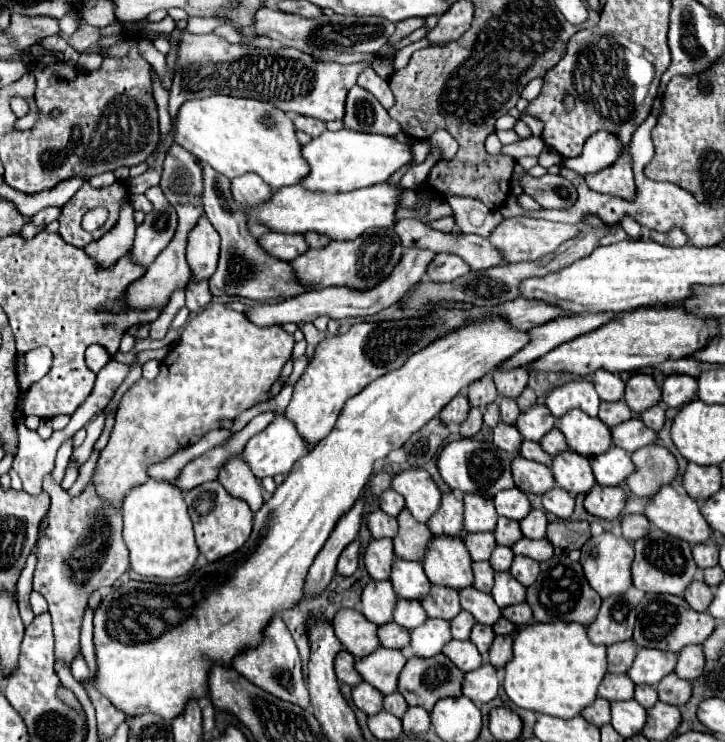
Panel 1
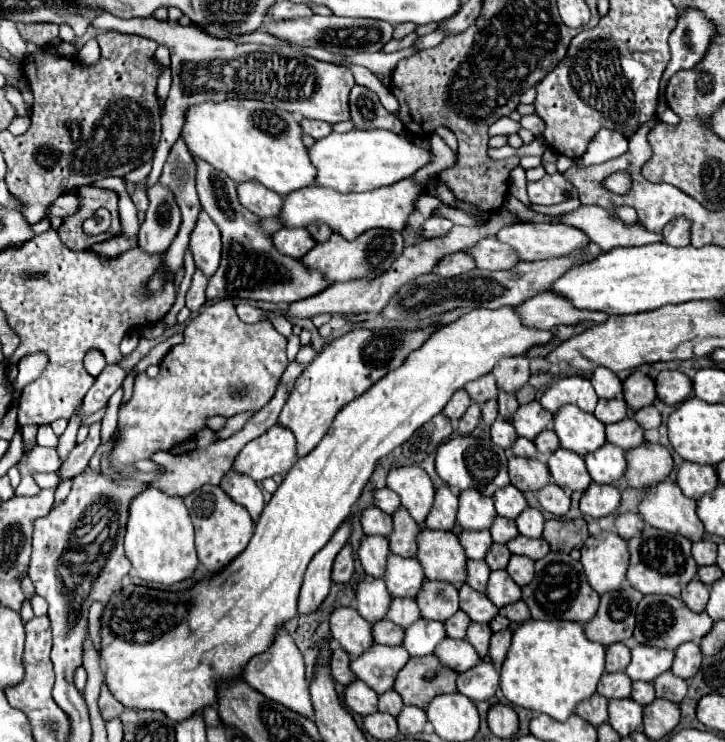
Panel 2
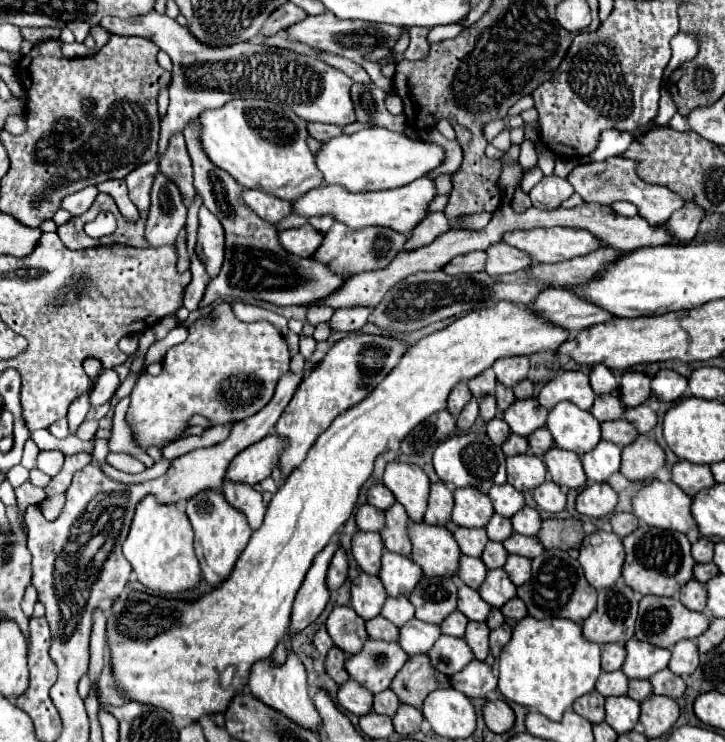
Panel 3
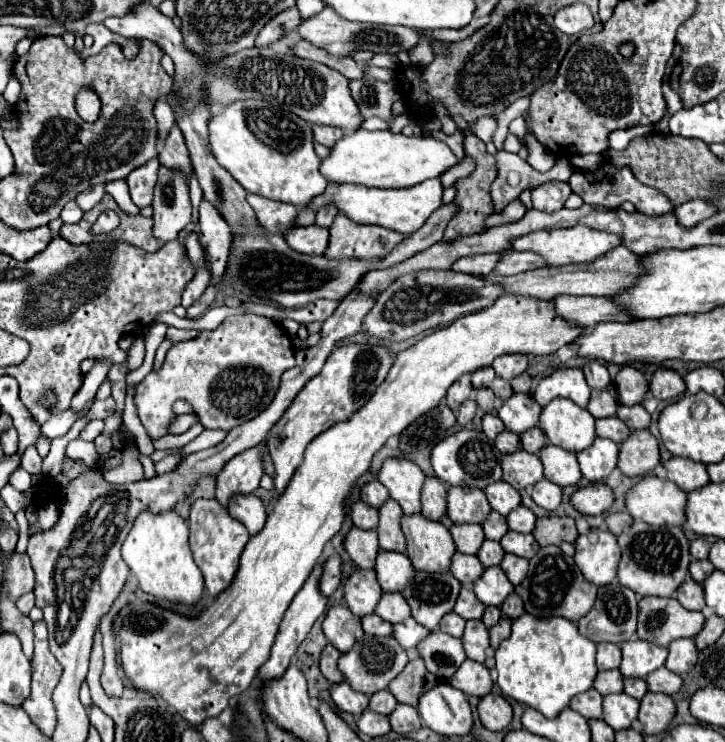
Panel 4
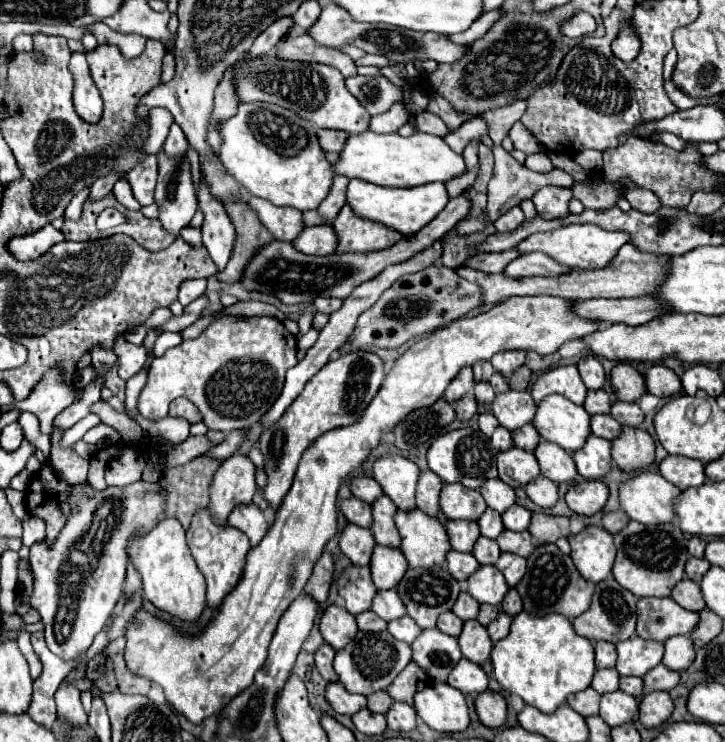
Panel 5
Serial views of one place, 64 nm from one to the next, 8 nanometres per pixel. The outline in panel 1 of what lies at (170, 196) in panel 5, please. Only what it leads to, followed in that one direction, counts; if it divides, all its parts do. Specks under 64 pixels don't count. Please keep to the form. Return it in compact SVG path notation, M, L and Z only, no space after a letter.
M152 186L146 190L146 198L152 202L154 210L146 214L144 222L136 230L136 240L130 250L132 260L140 266L152 264L152 260L170 244L176 232L176 210L162 194L160 186Z

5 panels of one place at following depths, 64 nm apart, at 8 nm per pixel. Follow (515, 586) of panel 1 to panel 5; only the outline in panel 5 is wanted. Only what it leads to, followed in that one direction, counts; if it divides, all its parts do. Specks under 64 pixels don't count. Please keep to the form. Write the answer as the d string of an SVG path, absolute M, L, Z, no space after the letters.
M478 566L478 570L466 578L466 592L480 604L500 604L508 592L508 584L496 566Z

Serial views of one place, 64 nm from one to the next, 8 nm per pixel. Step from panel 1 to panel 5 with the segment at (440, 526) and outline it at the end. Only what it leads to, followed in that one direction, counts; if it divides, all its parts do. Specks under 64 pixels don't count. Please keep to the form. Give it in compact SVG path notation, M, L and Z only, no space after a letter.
M432 470L420 472L418 486L416 486L416 506L426 514L436 516L438 514L440 488L442 488L442 480Z

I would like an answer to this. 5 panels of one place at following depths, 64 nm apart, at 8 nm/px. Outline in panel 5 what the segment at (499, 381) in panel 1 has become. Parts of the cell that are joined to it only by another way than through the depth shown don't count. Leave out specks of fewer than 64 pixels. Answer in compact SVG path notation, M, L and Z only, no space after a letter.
M498 352L496 356L492 356L492 366L496 372L510 376L516 368L520 368L524 364L526 352Z

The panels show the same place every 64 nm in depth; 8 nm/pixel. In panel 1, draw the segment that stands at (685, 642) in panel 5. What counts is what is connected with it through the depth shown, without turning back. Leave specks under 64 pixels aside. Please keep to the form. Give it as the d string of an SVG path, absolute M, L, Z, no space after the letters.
M690 644L682 652L678 652L678 662L676 662L676 674L682 680L696 680L700 672L704 670L704 652L702 646Z

